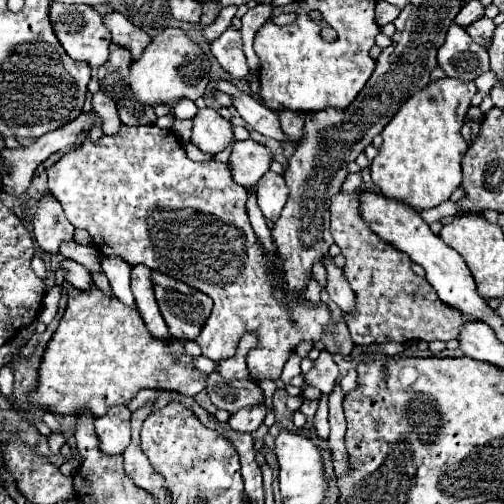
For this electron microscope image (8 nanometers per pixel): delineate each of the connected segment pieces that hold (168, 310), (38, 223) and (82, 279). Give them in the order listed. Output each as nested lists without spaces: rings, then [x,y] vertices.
[[[157,271],[153,273],[153,289],[169,333],[181,341],[197,339],[209,319],[213,301],[191,285]]]
[[[43,193],[33,215],[33,231],[35,241],[43,251],[57,253],[61,241],[73,237],[75,227],[63,215],[59,201],[51,193]]]
[[[63,259],[61,261],[61,269],[63,269],[63,277],[67,283],[71,283],[75,289],[89,289],[93,279],[89,275],[87,269],[83,269],[83,265],[79,265],[77,261],[71,259]]]

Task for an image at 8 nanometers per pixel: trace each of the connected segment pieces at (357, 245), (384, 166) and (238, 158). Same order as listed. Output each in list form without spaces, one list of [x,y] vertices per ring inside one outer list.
[[[337,193],[331,197],[331,235],[333,241],[341,247],[341,253],[347,257],[347,265],[343,267],[345,277],[355,291],[355,309],[351,313],[345,313],[343,319],[349,327],[349,333],[353,337],[355,345],[383,345],[389,341],[395,343],[407,343],[407,341],[451,341],[457,339],[461,327],[465,325],[465,317],[447,307],[439,301],[433,287],[427,283],[427,279],[417,277],[411,269],[411,259],[403,251],[395,249],[387,241],[379,239],[369,225],[361,219],[361,195],[355,193]]]
[[[445,77],[439,81],[431,81],[427,85],[427,89],[415,93],[415,97],[411,97],[411,101],[407,101],[407,105],[403,105],[399,109],[399,113],[383,129],[381,135],[385,141],[379,149],[379,155],[373,159],[373,163],[369,167],[373,183],[385,197],[401,201],[415,211],[437,207],[451,197],[451,193],[461,183],[461,159],[463,159],[465,151],[469,149],[467,141],[461,135],[461,127],[463,127],[463,117],[471,105],[471,99],[475,93],[477,93],[477,87],[473,81],[463,83],[459,79]]]
[[[245,139],[245,141],[235,141],[229,157],[229,167],[233,179],[239,185],[251,187],[269,171],[271,161],[273,153],[267,147],[255,143],[253,139]]]

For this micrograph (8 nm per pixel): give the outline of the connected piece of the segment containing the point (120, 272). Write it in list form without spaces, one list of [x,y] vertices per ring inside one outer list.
[[[103,257],[101,267],[103,267],[103,271],[111,283],[115,297],[119,301],[123,301],[125,305],[136,306],[130,287],[131,265],[119,257]]]

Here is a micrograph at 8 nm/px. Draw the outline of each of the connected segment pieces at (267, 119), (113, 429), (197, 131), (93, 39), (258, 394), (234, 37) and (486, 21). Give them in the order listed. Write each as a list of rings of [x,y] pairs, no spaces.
[[[217,81],[219,91],[233,95],[235,99],[235,109],[237,113],[243,117],[243,121],[247,125],[251,125],[255,131],[259,131],[261,135],[273,137],[277,141],[287,141],[287,135],[283,133],[281,125],[279,125],[279,117],[273,109],[269,109],[263,101],[251,97],[249,93],[241,93],[233,83],[229,81]]]
[[[111,407],[107,415],[95,419],[95,431],[99,437],[99,449],[105,455],[121,455],[129,445],[129,417],[127,407]]]
[[[205,107],[199,109],[193,117],[193,137],[191,143],[199,147],[203,153],[219,153],[229,147],[233,141],[231,123],[223,119],[215,109]]]
[[[51,3],[49,17],[55,29],[55,35],[59,37],[59,43],[67,51],[67,55],[75,61],[85,61],[91,67],[101,67],[109,57],[109,45],[111,35],[107,27],[103,25],[101,15],[87,5],[63,5],[63,3]]]
[[[219,373],[209,375],[205,391],[217,409],[225,409],[229,413],[263,403],[263,391],[255,381],[227,381]]]
[[[229,27],[219,39],[211,43],[211,53],[223,67],[223,71],[233,79],[239,81],[249,73],[249,67],[245,63],[245,55],[241,49],[241,33]]]
[[[483,17],[483,19],[475,21],[475,23],[471,23],[471,25],[469,25],[465,31],[467,31],[467,35],[469,35],[469,37],[471,37],[475,43],[483,45],[487,39],[491,39],[491,37],[493,37],[495,23],[493,23],[493,19]]]

